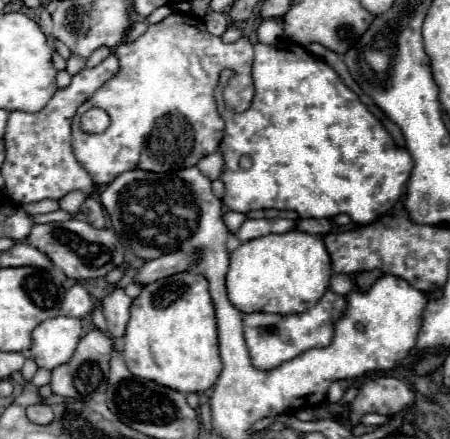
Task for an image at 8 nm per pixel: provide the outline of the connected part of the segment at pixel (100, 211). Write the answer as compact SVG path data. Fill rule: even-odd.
M88 197L86 201L84 201L84 215L90 219L90 223L94 225L94 227L106 227L106 217L104 217L104 207L100 205L100 201L98 199L94 199L94 197Z

